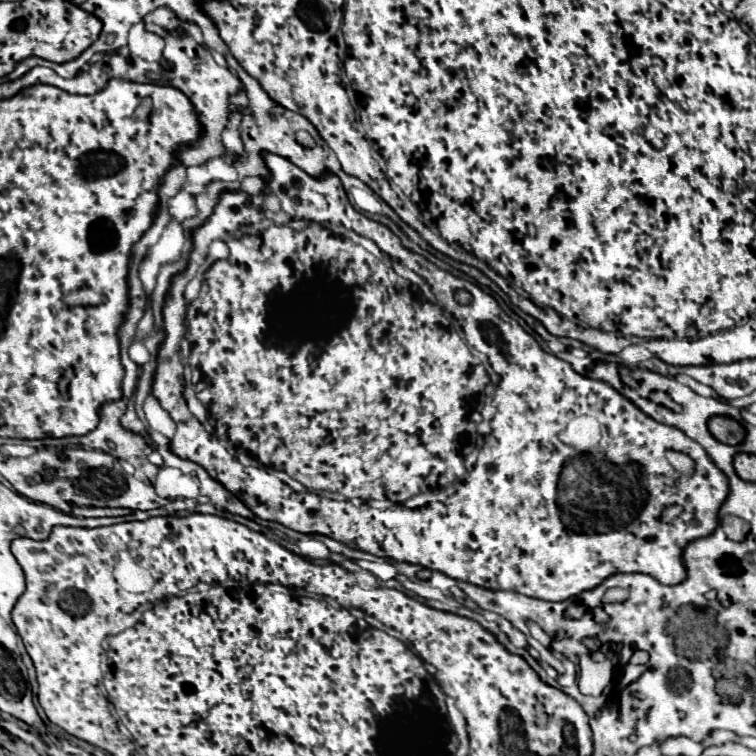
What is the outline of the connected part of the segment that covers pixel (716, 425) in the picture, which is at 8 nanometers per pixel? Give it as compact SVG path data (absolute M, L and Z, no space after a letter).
M712 416L708 420L708 430L716 440L720 440L724 444L730 444L730 446L740 444L746 436L744 426L738 420L728 418L728 416Z

